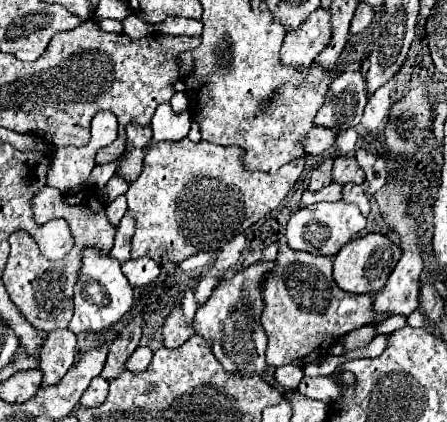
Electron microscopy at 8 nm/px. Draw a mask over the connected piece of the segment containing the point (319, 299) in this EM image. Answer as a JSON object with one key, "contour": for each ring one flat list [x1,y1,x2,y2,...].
{"contour":[[279,243,279,253,275,259,275,267,267,277,261,281,261,295,263,295,263,313,261,313,261,325,267,333,267,363,271,367,281,367,287,363,301,363,301,367,317,361,319,357,325,357,329,347,337,341,337,337,343,337,351,329,357,329,359,325,367,325,375,319,371,313,370,294,353,294,339,289,333,281,333,257,323,255,309,255,307,251,295,251,287,245]]}

